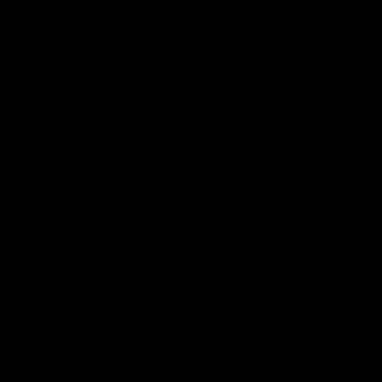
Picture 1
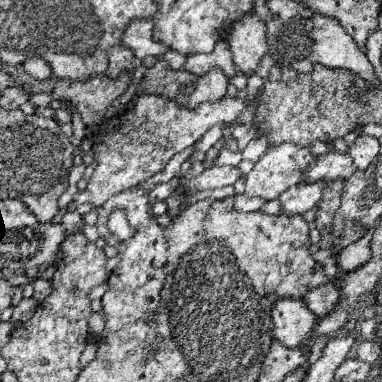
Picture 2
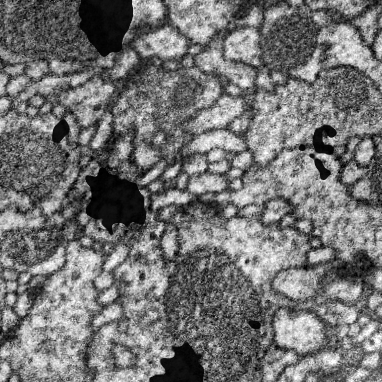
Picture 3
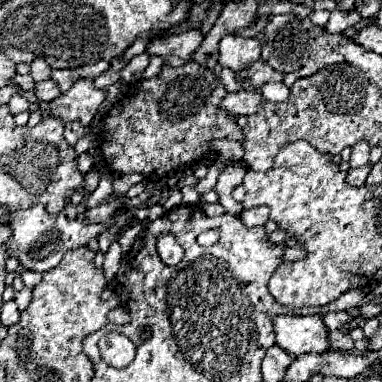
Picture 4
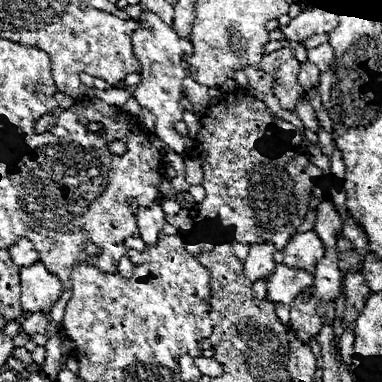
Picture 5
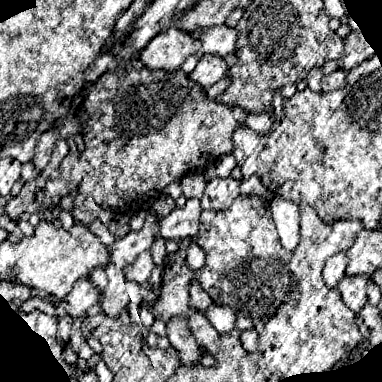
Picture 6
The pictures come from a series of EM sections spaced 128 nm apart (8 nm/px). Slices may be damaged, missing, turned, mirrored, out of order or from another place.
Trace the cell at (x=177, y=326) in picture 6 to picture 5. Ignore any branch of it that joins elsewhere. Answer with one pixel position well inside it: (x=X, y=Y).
(x=116, y=96)

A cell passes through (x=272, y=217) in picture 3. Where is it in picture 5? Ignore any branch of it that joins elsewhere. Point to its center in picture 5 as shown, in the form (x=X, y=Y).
(x=150, y=222)

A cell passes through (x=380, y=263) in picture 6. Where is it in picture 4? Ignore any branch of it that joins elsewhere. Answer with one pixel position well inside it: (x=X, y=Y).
(x=296, y=334)

